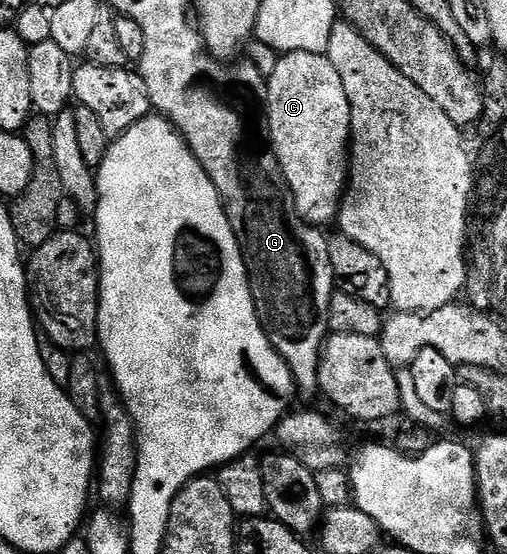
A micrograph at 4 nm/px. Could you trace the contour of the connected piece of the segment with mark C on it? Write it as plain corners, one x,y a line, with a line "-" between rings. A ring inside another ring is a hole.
285,52
267,78
268,113
266,124
270,144
284,174
284,183
292,195
292,204
300,218
313,227
324,227
327,221
337,220
342,194
346,189
346,166
350,161
352,108
342,87
342,75
334,71
334,63
325,54

